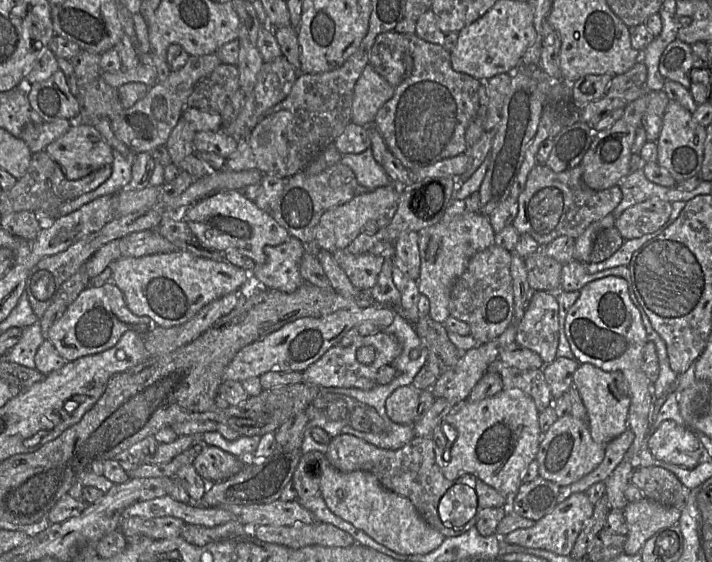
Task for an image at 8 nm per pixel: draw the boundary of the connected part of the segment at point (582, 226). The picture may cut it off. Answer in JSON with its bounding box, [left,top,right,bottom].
[512,164,622,247]

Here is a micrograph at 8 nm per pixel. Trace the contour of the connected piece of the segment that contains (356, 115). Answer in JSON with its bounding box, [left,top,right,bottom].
[351,64,394,127]

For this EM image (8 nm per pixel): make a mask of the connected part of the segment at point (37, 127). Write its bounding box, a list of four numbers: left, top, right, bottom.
[20,119,75,153]

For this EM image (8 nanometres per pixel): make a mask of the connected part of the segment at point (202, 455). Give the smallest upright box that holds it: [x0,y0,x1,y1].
[193,444,248,483]

